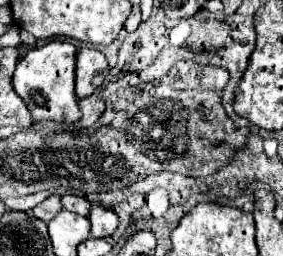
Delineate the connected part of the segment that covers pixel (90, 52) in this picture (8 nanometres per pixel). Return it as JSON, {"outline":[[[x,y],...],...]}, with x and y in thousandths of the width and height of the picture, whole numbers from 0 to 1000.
{"outline":[[[297,184],[269,223],[269,379],[318,379],[375,309],[382,246],[360,199],[332,184]]]}

